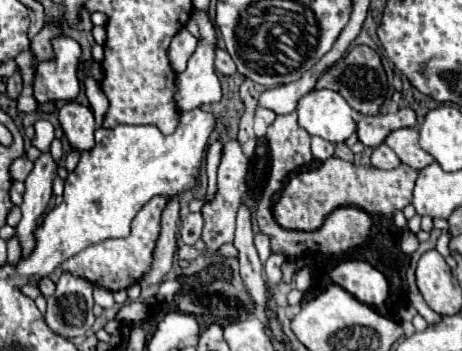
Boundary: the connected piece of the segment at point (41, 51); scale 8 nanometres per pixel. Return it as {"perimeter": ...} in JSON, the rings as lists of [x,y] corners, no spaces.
{"perimeter":[[[45,26],[35,38],[33,38],[33,52],[37,56],[37,60],[49,60],[53,58],[53,50],[51,50],[51,38],[57,36],[61,32],[61,26]]]}

